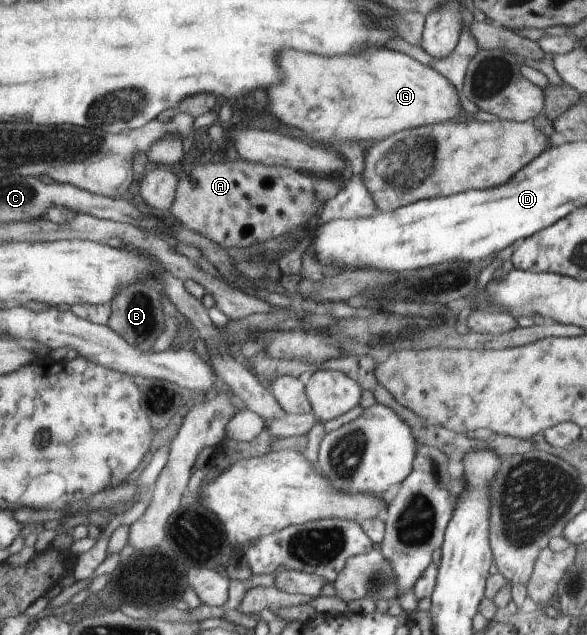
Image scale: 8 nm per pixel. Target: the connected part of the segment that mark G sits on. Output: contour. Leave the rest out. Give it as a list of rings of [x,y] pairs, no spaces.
[[[367,47],[358,53],[323,56],[279,50],[279,66],[283,66],[283,82],[275,90],[267,90],[267,108],[281,123],[304,132],[316,141],[381,141],[404,129],[438,124],[463,118],[455,86],[429,65],[385,47]]]

